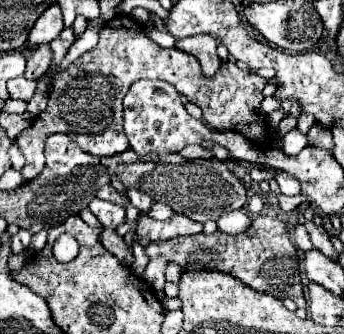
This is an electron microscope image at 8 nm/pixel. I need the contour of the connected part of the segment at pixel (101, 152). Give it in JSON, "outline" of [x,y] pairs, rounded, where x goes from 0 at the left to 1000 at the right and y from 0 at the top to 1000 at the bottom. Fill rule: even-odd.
{"outline":[[[343,51],[314,63],[291,93],[279,147],[244,159],[198,207],[163,219],[140,320],[47,410],[47,428],[76,470],[76,494],[58,512],[76,542],[99,536],[128,506],[128,422],[163,392],[198,398],[250,458],[285,470],[366,452],[378,434],[355,386],[355,296],[401,237],[477,237],[506,254],[523,284],[547,290],[552,308],[570,308],[587,326],[593,368],[616,374],[616,386],[692,392],[756,440],[797,434],[797,410],[773,374],[773,344],[756,338],[756,308],[767,296],[762,266],[779,237],[733,213],[721,219],[669,183],[645,189],[622,231],[593,231],[570,171],[517,147],[471,147],[448,135],[401,69],[378,51],[366,57]]]}

